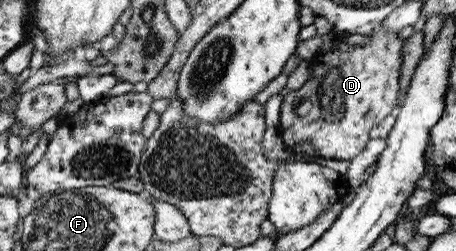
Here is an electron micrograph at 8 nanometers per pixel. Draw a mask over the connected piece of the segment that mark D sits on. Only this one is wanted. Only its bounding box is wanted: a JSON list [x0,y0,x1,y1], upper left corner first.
[278,26,403,161]

